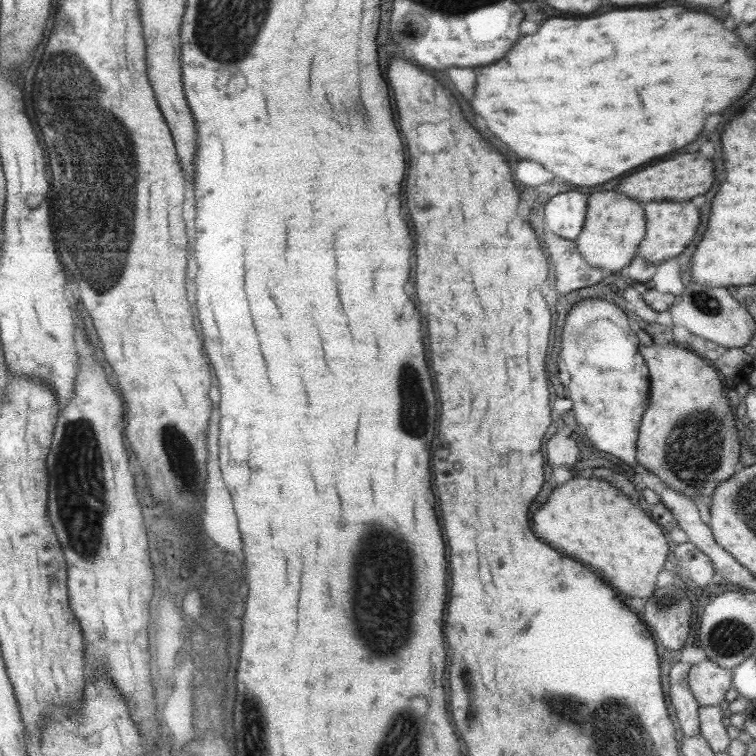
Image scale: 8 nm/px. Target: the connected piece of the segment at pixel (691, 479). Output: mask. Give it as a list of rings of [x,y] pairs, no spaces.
[[[641,344],[639,350],[644,357],[645,363],[649,366],[650,404],[646,409],[644,418],[642,418],[642,426],[640,426],[640,436],[638,436],[636,448],[637,462],[650,473],[662,479],[668,487],[672,487],[675,491],[684,493],[692,500],[698,495],[711,497],[714,494],[716,486],[724,482],[727,478],[730,478],[736,472],[736,467],[734,466],[739,462],[740,458],[740,442],[738,442],[738,432],[736,432],[738,428],[734,426],[736,421],[736,409],[735,405],[729,400],[728,390],[720,376],[721,374],[706,359],[698,356],[685,345],[678,344],[678,346],[676,346],[676,344],[674,344],[674,346],[658,346],[658,344],[652,344],[652,346],[644,346],[644,344]]]

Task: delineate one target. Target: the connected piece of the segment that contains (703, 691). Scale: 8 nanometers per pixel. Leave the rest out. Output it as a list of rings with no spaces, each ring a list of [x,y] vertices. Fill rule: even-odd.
[[[704,659],[690,667],[690,690],[701,706],[718,706],[730,690],[733,670],[722,668],[713,660]]]

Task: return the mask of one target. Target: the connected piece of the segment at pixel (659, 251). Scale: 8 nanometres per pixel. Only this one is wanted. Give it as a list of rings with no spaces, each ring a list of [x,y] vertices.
[[[648,202],[645,207],[646,234],[639,244],[637,254],[650,264],[662,264],[664,260],[682,255],[694,240],[700,226],[700,210],[692,202]]]

